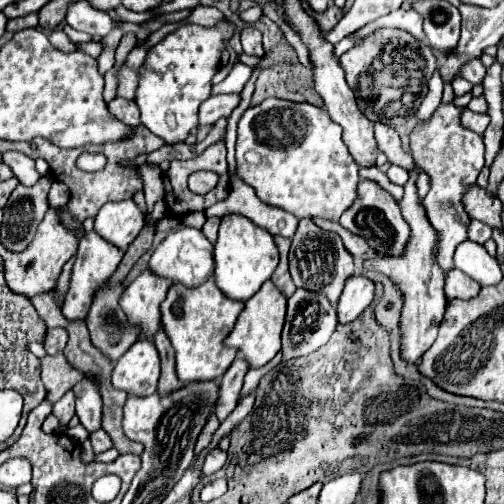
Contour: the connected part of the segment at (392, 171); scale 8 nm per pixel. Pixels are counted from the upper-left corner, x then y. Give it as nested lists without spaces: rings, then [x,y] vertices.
[[[394,164],[388,168],[388,172],[386,172],[386,174],[388,174],[388,178],[390,178],[394,184],[400,184],[400,186],[408,180],[408,172],[406,172],[404,168],[394,166]]]

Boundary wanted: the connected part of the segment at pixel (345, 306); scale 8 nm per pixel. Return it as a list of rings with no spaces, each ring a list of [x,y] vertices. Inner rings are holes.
[[[354,274],[346,280],[344,292],[338,300],[338,322],[346,324],[356,320],[376,298],[376,284],[366,276]]]

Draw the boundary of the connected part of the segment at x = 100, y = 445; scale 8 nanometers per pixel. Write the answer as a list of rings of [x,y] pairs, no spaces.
[[[98,428],[96,432],[90,434],[90,442],[92,442],[94,452],[104,452],[104,450],[112,448],[112,440],[110,440],[110,436],[102,428]]]

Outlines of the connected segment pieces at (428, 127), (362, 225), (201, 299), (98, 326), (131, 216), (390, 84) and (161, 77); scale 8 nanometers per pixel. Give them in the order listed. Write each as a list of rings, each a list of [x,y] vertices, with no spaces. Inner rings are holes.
[[[454,102],[440,104],[434,114],[418,122],[410,134],[410,150],[416,166],[430,174],[432,188],[428,196],[424,198],[424,208],[428,214],[430,224],[436,228],[440,244],[438,244],[438,264],[444,270],[452,270],[452,254],[460,242],[464,242],[466,226],[470,222],[464,206],[462,206],[462,194],[468,184],[474,184],[482,166],[484,166],[484,140],[480,134],[468,130],[462,126],[462,112],[464,108],[458,108]]]
[[[362,180],[358,184],[358,196],[352,204],[352,208],[348,208],[342,218],[340,218],[340,224],[344,228],[348,228],[350,232],[362,236],[368,240],[368,244],[380,254],[400,254],[404,244],[408,242],[408,224],[404,222],[402,214],[400,214],[400,208],[396,204],[396,200],[390,196],[390,192],[386,192],[384,188],[380,188],[376,182],[372,180]]]
[[[208,278],[202,286],[188,288],[184,284],[172,284],[166,300],[160,306],[162,328],[168,334],[176,350],[176,372],[182,384],[200,382],[200,380],[218,380],[224,376],[228,366],[234,362],[236,350],[222,346],[222,340],[232,332],[244,302],[228,300],[214,278]]]
[[[102,284],[86,316],[92,344],[100,348],[102,354],[106,354],[112,362],[116,362],[138,340],[138,330],[128,324],[122,308],[118,306],[120,294],[120,284],[110,290],[106,290],[106,284]]]
[[[134,200],[108,202],[100,208],[94,220],[94,232],[104,240],[110,240],[110,244],[120,248],[122,252],[128,250],[130,242],[134,242],[134,238],[140,234],[142,226],[144,216]]]
[[[376,30],[362,44],[350,48],[340,56],[340,64],[346,72],[348,86],[358,96],[358,106],[372,122],[384,122],[388,126],[398,126],[398,120],[410,118],[410,106],[416,104],[416,88],[428,88],[428,80],[434,72],[434,52],[428,42],[418,42],[412,34],[402,30]],[[374,74],[380,84],[384,84],[384,104],[362,104],[360,100],[360,76]]]
[[[222,18],[216,26],[198,26],[198,42],[192,42],[184,50],[165,51],[164,46],[161,46],[162,41],[148,50],[148,56],[138,70],[134,102],[142,112],[142,124],[156,136],[164,138],[166,144],[184,142],[186,136],[196,128],[198,106],[210,96],[212,78],[220,70],[222,50],[234,32],[234,22]]]

